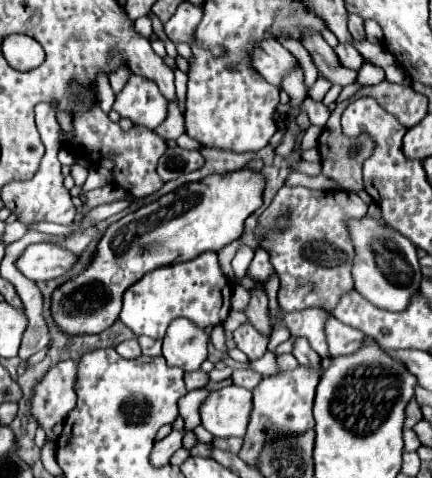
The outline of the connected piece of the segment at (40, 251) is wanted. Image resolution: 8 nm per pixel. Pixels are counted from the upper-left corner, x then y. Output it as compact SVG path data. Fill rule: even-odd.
M40 242L40 244L30 244L26 252L18 258L16 266L26 278L34 282L46 282L60 278L76 262L78 254L52 242Z

